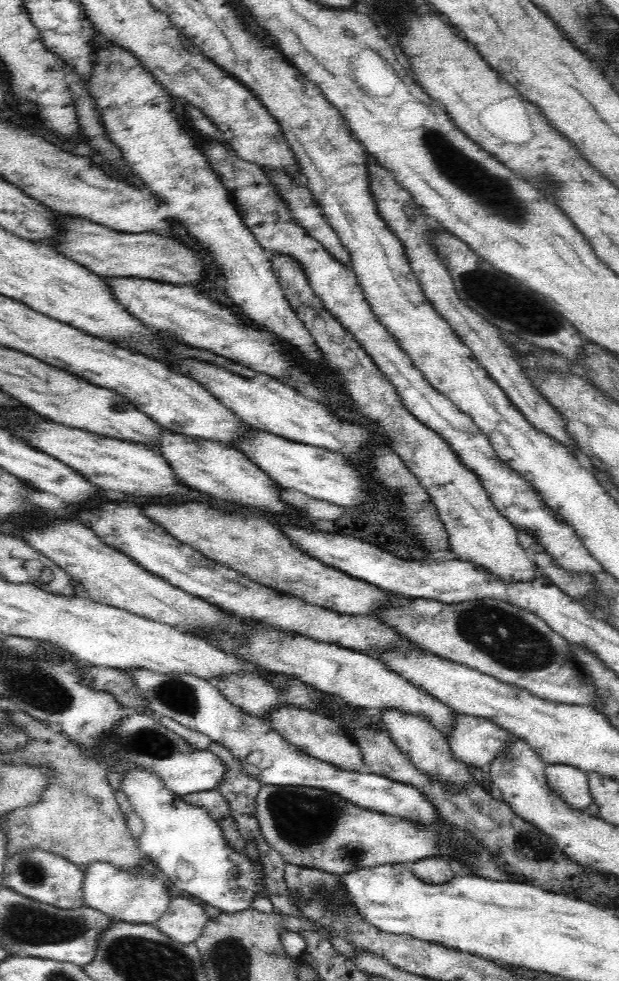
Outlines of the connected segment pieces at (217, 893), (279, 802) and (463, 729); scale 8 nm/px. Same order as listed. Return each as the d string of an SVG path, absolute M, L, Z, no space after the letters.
M113 762L124 773L122 790L127 794L140 818L145 822L144 830L137 843L141 856L146 856L170 883L183 890L190 897L195 897L203 903L219 908L223 913L234 914L249 908L257 888L257 873L252 868L246 854L234 852L222 838L218 825L201 808L186 804L180 796L168 792L160 783L159 778L148 771L136 769L130 762Z
M261 785L254 797L254 810L261 835L282 860L341 877L348 872L386 864L410 866L441 853L437 832L445 827L443 824L418 828L413 822L368 812L315 788Z
M457 715L456 726L448 732L446 741L452 753L470 767L494 764L515 736L487 718Z

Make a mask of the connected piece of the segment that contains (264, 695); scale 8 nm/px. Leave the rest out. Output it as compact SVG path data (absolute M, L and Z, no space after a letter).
M257 674L222 676L211 683L226 700L230 701L230 704L252 718L267 721L266 716L270 716L274 710L283 706L283 701L269 682Z

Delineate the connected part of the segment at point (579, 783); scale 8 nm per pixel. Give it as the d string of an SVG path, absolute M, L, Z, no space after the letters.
M562 764L547 765L545 773L554 794L572 808L585 812L594 804L587 773Z

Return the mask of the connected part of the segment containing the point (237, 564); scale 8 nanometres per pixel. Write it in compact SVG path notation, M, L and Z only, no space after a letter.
M184 502L184 504L150 504L144 508L148 518L164 526L176 540L189 544L203 556L244 575L246 578L266 585L275 592L288 594L328 610L345 614L376 617L378 612L390 608L392 600L409 600L412 597L389 593L364 580L354 578L342 569L323 564L318 558L303 552L290 537L276 525L264 518L251 516L226 516L222 510L214 510L208 504Z

